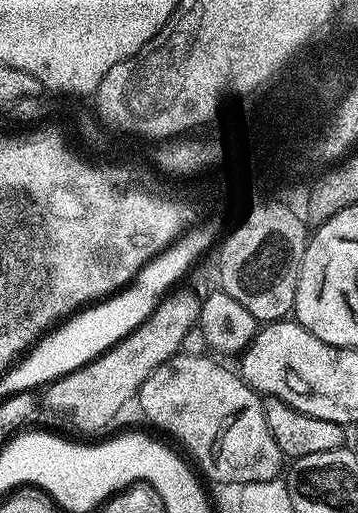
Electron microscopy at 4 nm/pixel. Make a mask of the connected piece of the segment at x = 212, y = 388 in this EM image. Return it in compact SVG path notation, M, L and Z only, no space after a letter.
M208 354L173 355L140 387L137 406L149 422L177 438L193 454L192 462L199 471L201 466L200 474L206 480L244 485L278 478L283 456L267 429L262 396L249 388L236 370L228 371L209 358Z

